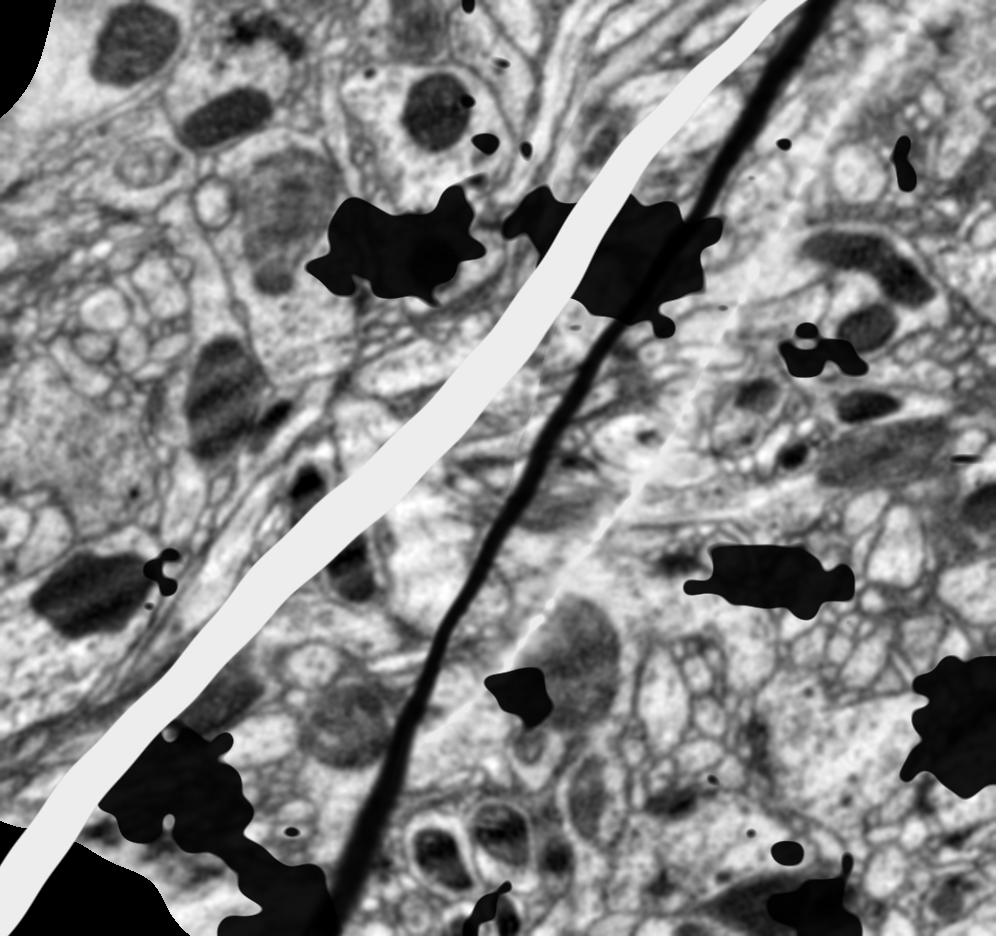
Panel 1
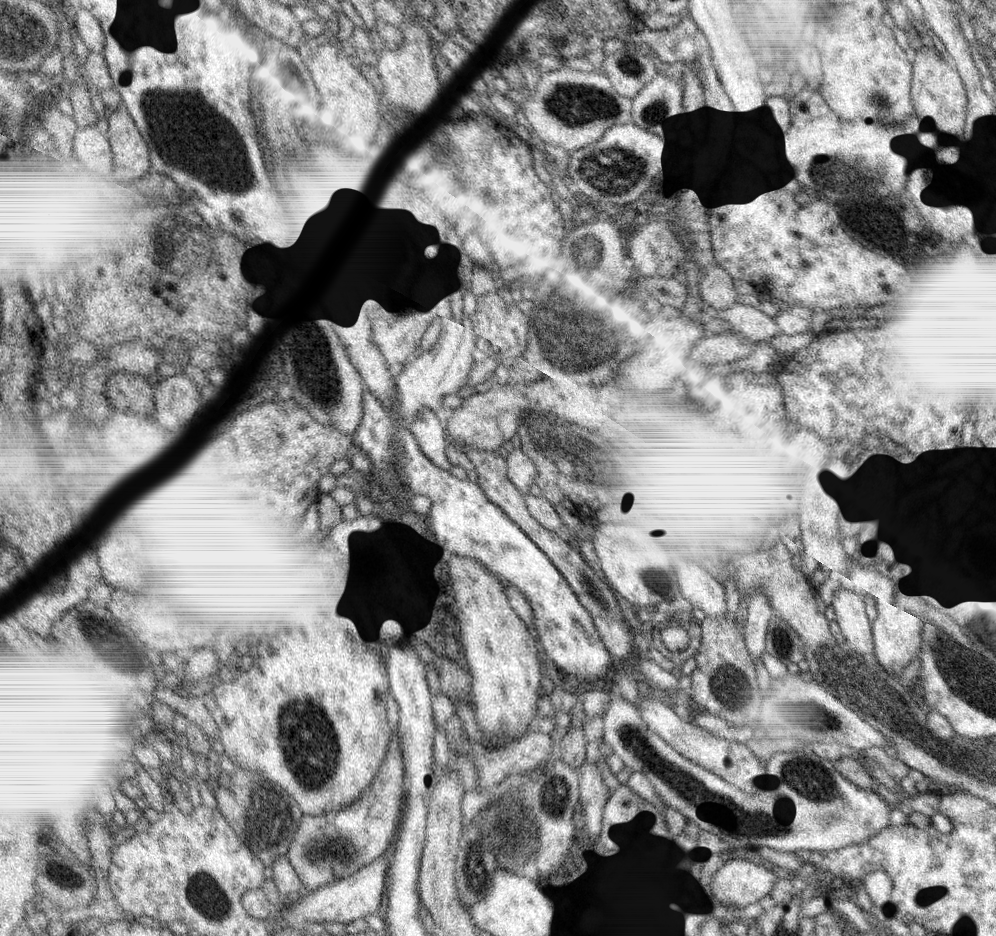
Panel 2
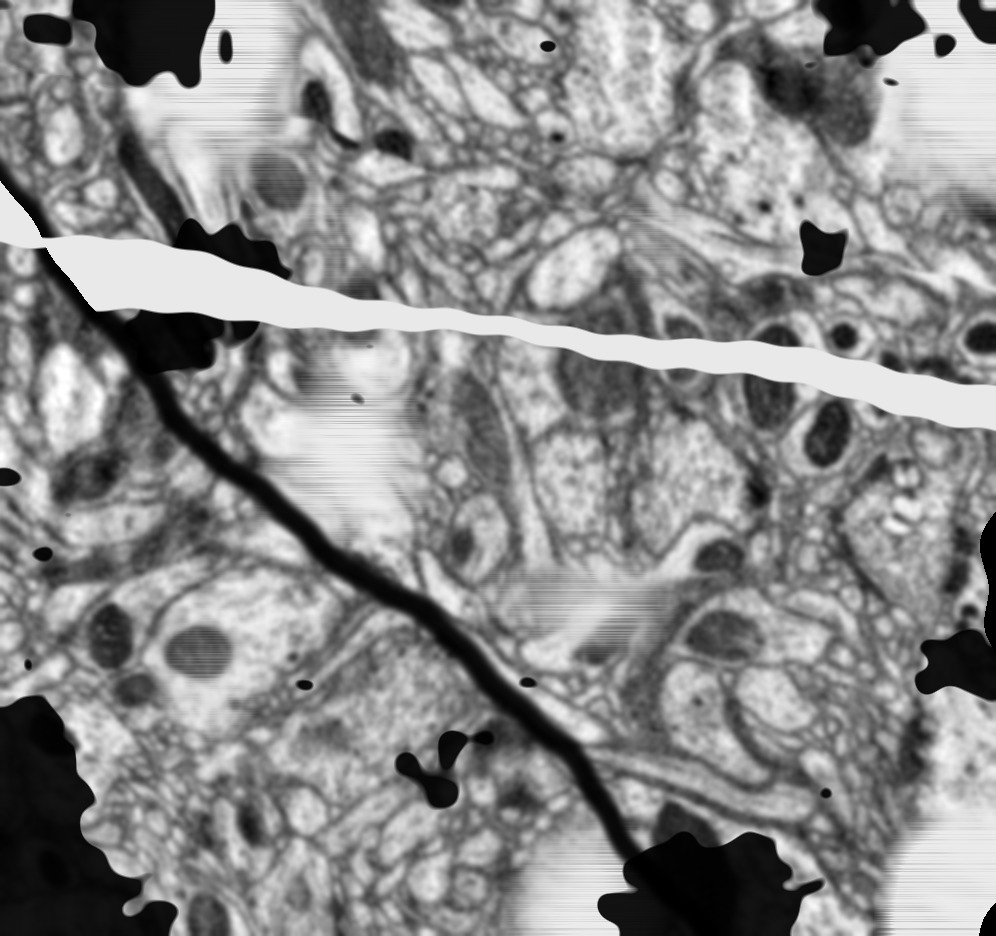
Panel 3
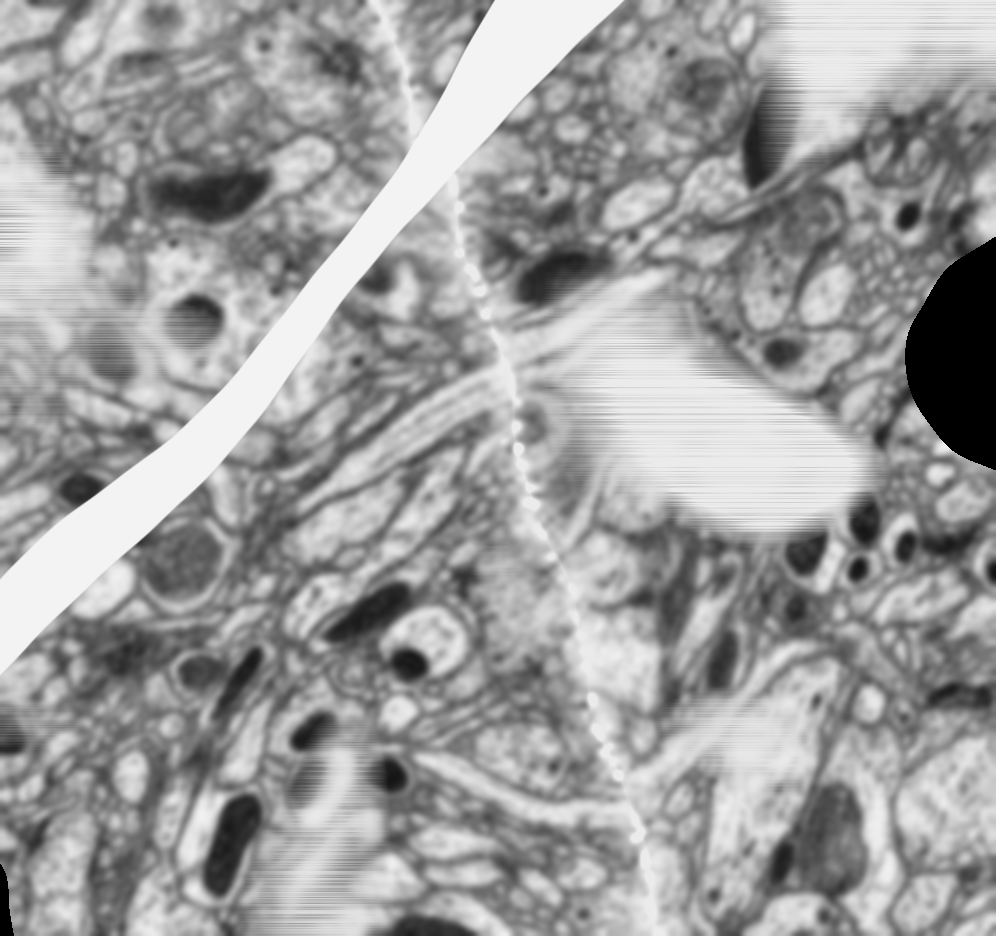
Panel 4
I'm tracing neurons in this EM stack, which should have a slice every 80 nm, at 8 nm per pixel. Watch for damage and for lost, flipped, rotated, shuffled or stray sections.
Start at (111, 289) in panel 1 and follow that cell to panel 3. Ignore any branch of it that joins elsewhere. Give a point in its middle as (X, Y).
(428, 879)

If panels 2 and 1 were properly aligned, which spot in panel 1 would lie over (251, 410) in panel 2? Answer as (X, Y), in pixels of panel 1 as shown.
(261, 354)

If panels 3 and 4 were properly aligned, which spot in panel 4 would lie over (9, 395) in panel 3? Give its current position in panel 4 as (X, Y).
(0, 543)

